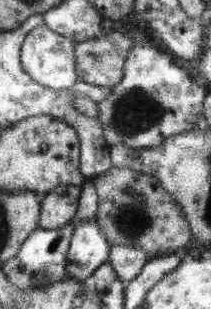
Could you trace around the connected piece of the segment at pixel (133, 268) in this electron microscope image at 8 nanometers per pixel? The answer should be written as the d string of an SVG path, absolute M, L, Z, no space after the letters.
M111 246L108 263L123 283L138 277L150 257L139 247Z

